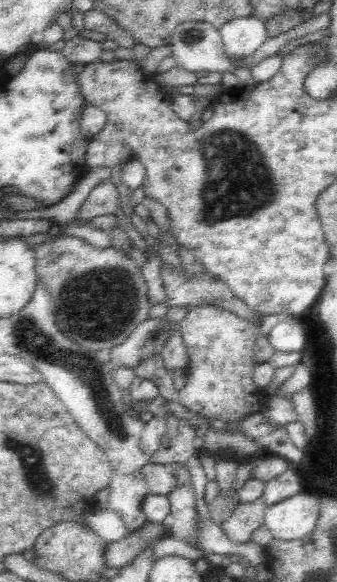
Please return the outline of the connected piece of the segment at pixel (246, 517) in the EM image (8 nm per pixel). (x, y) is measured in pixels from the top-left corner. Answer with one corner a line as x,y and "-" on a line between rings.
263,498
256,499
253,503
239,504
231,517
223,523
219,523
223,534
233,543
245,543
251,540
255,529
264,523
264,515
266,512
265,502

